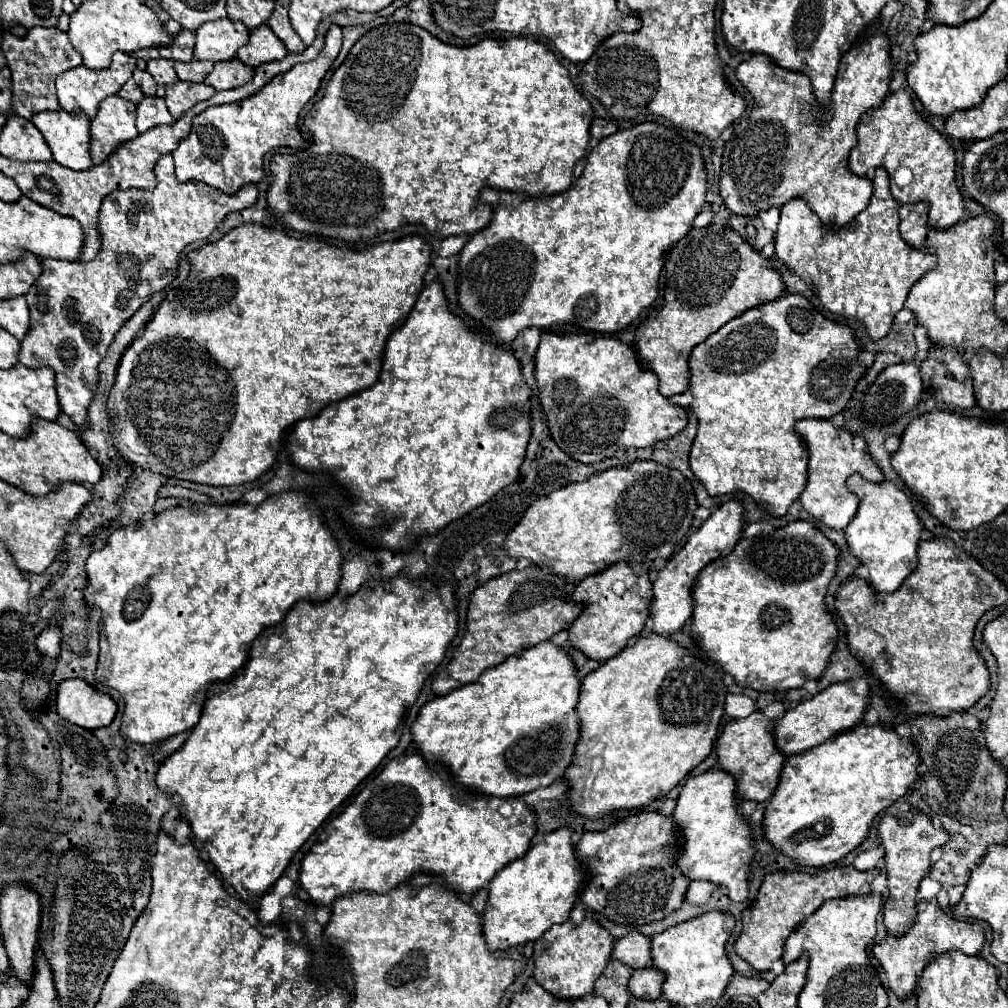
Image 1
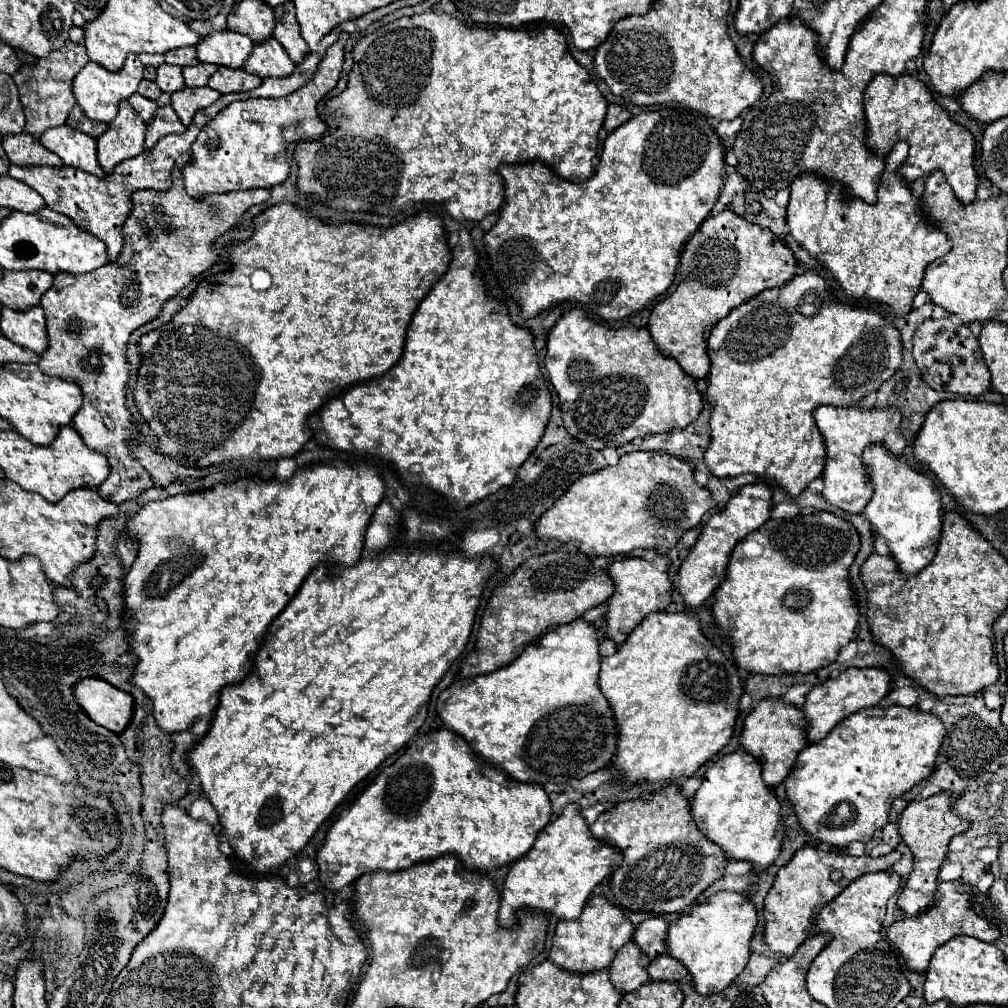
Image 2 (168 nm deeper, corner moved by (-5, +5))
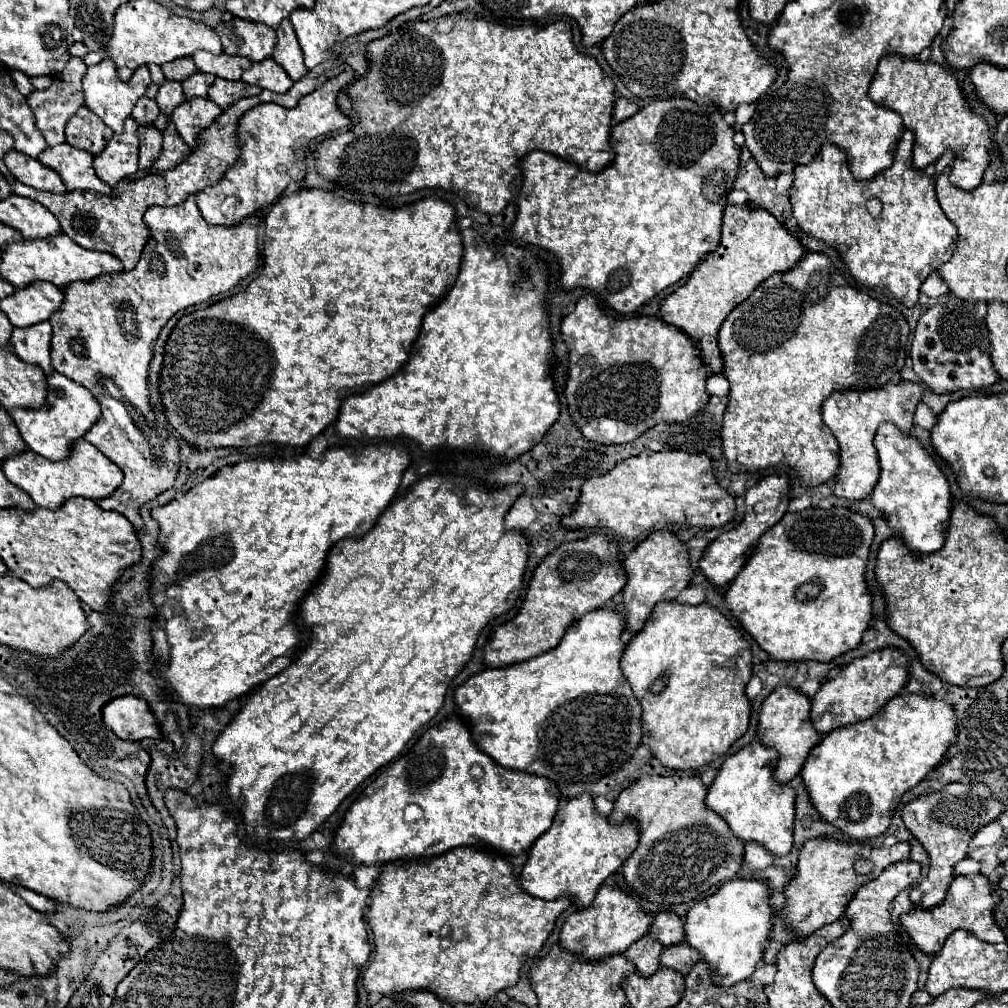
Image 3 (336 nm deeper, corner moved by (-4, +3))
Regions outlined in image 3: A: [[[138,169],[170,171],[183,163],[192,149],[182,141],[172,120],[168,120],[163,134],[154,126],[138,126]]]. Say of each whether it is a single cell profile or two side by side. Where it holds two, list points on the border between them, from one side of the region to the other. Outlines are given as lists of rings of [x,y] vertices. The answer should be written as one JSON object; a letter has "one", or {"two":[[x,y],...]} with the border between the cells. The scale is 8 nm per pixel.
{"A":{"two":[[162,134],[160,154],[152,163],[152,168]]}}

